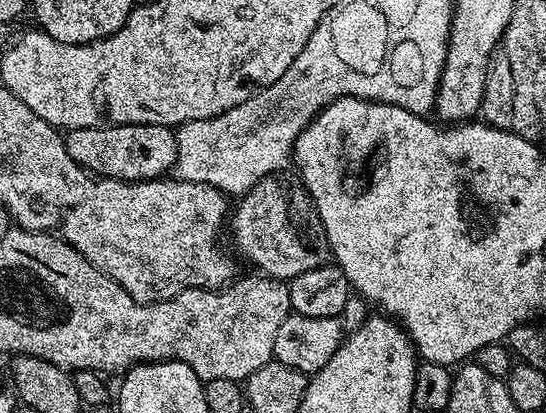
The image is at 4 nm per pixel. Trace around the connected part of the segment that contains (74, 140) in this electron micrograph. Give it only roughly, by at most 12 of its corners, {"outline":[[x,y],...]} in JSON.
{"outline":[[165,124],[72,128],[68,154],[96,176],[157,180],[178,145]]}

